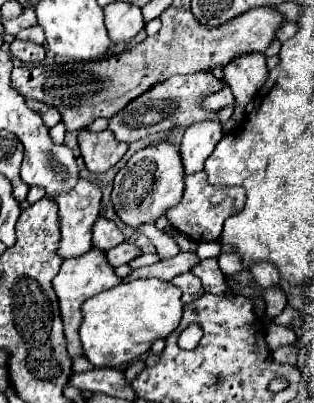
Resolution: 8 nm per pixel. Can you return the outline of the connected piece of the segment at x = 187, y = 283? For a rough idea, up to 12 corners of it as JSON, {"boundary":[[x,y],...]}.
{"boundary":[[191,272],[171,284],[183,292],[183,304],[203,296],[201,282]]}

